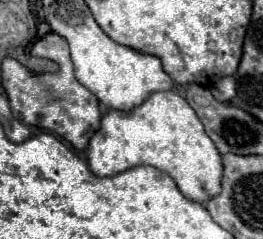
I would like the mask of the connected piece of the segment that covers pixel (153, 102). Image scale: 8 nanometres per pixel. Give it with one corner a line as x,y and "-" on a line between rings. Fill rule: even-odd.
174,91
152,93
144,105
132,111
106,113
102,127
90,139
86,157
90,171
98,177
110,177
136,165
156,167
176,181
186,199
196,203
204,203
220,193
220,177
224,173
222,155
204,133
196,111

